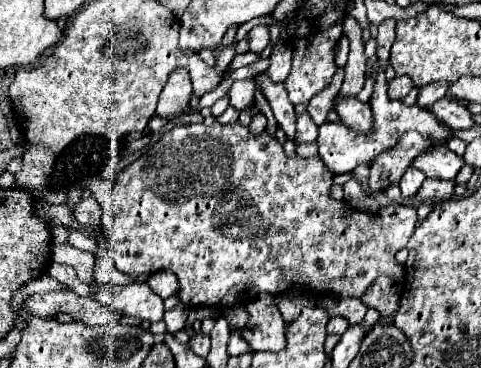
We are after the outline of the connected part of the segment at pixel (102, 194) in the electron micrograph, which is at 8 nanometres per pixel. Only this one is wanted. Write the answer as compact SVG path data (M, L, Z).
M238 120L232 122L232 124L214 122L212 126L204 126L204 124L174 126L158 142L154 142L152 148L148 148L148 152L144 152L124 172L120 172L120 176L112 184L93 177L86 182L88 190L92 192L92 196L98 200L98 204L102 208L101 224L104 226L104 232L106 232L108 255L114 260L116 268L122 274L136 278L140 274L154 274L154 272L164 270L164 268L172 270L180 280L178 298L180 298L182 304L186 304L186 306L216 306L216 308L236 306L236 304L240 304L240 300L246 300L246 298L256 296L260 292L276 294L276 292L284 292L288 288L324 288L324 292L328 292L328 294L360 298L366 292L366 288L380 274L388 274L396 282L400 282L400 278L404 276L404 268L396 262L394 256L396 256L398 250L402 250L406 246L408 238L414 232L414 226L416 226L416 220L418 220L416 208L392 202L392 204L380 208L374 214L366 214L366 212L352 208L346 200L334 200L330 196L332 184L334 184L334 174L328 170L324 160L320 160L320 156L314 156L314 158L294 156L294 158L290 158L290 156L286 156L282 144L276 140L276 136L270 136L268 132L252 134L248 130L248 126L242 126Z

